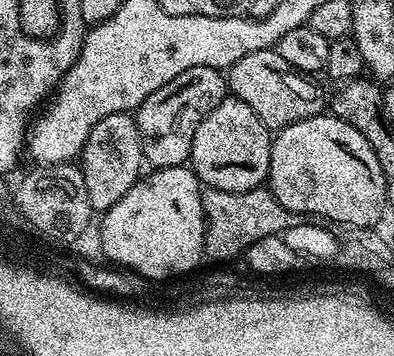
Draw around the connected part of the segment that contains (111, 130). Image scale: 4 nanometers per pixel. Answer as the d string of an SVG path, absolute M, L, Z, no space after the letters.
M125 112L106 116L106 120L98 120L98 124L90 128L90 136L86 136L78 165L86 180L86 196L90 196L93 211L103 212L118 204L118 200L130 192L132 185L140 181L146 166L135 117Z

